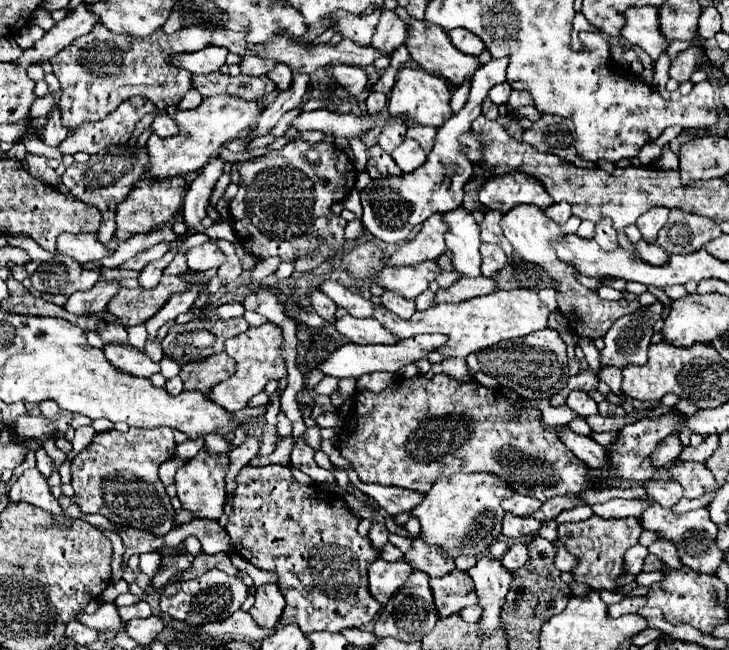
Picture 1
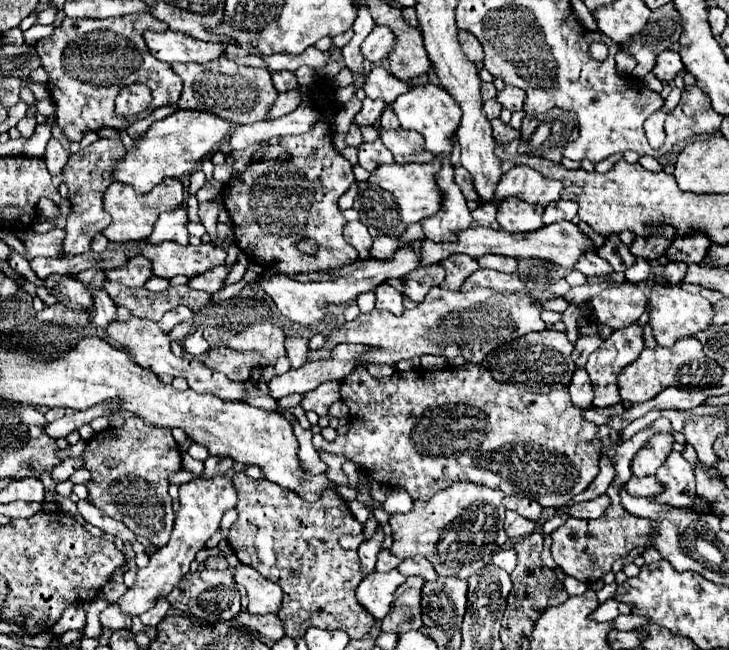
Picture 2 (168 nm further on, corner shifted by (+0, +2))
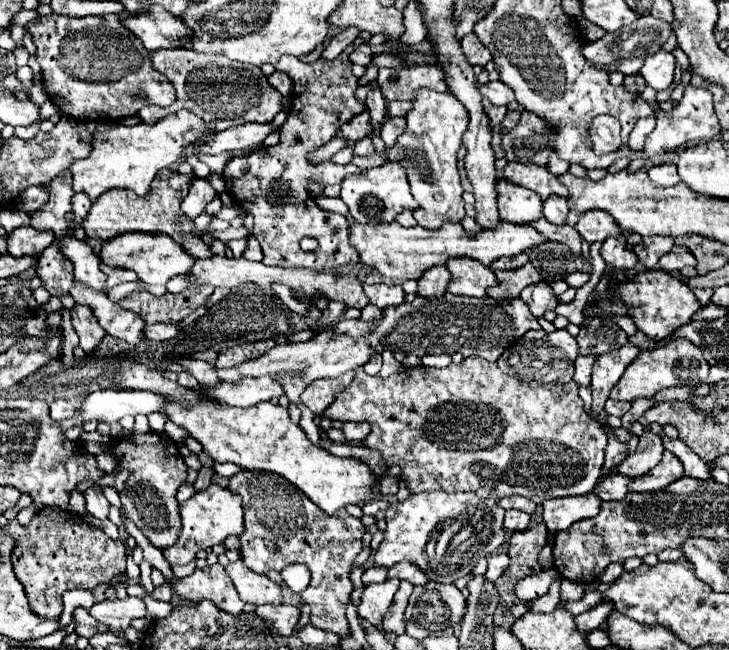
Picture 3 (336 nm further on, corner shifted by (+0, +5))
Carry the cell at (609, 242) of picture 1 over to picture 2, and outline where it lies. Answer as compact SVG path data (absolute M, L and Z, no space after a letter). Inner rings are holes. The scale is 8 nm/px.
M609 235L605 245L601 249L597 249L597 255L601 259L605 259L615 271L627 271L637 261L631 255L629 247L625 247L625 243L619 239L619 235Z

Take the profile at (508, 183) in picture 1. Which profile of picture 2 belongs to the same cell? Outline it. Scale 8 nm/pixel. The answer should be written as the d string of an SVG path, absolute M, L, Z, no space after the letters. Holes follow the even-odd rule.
M515 165L511 171L503 173L495 201L501 201L505 197L521 197L527 203L537 203L545 207L549 201L557 201L561 195L561 181L545 179L541 173L533 171L527 165Z

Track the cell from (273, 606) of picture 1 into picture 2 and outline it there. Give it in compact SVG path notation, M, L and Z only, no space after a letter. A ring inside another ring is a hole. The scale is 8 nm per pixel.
M239 563L233 573L233 581L241 587L245 587L249 597L249 613L265 615L265 613L277 613L281 607L283 591L277 583L265 581L255 569L249 569L247 565Z

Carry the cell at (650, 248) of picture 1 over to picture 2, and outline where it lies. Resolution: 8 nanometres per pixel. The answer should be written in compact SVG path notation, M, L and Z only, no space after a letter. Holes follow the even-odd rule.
M665 263L663 273L665 273L665 281L671 285L681 285L683 277L685 277L687 265L685 263Z

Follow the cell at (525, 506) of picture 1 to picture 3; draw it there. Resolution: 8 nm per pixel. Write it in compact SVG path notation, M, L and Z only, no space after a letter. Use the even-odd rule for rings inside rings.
M509 496L509 498L501 498L499 504L505 508L505 510L521 510L521 512L527 512L527 514L533 514L537 510L537 504L529 498L523 498L523 496Z

